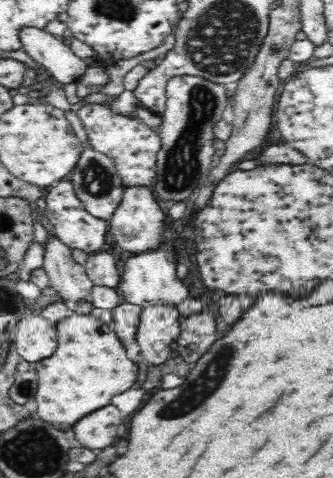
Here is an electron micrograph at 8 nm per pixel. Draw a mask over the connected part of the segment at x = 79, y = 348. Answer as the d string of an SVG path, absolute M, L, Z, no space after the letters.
M76 313L59 320L57 328L56 350L41 361L34 362L38 373L38 384L35 401L38 403L38 416L43 421L54 423L62 430L70 430L76 421L86 417L86 414L99 410L111 403L112 398L130 390L136 382L138 367L126 355L126 348L112 325L100 320L90 313Z

